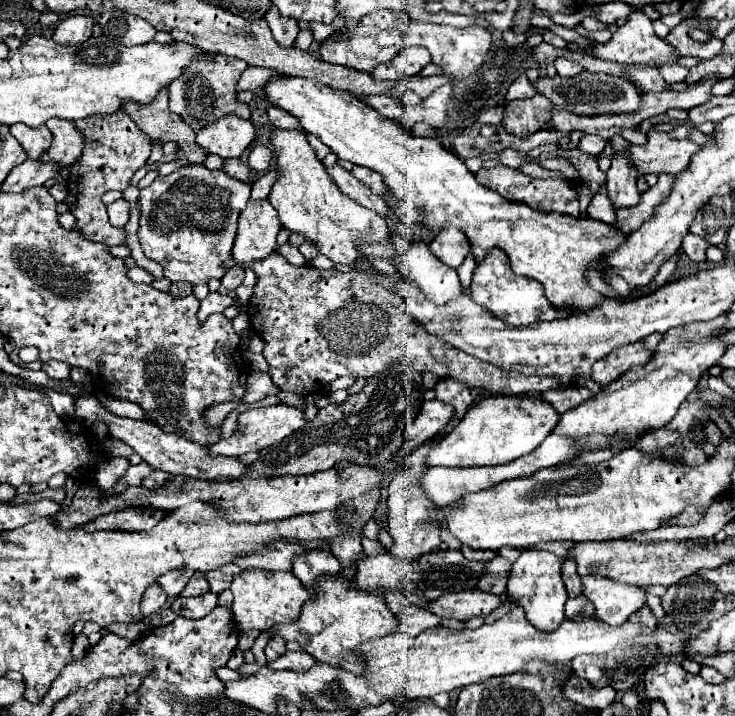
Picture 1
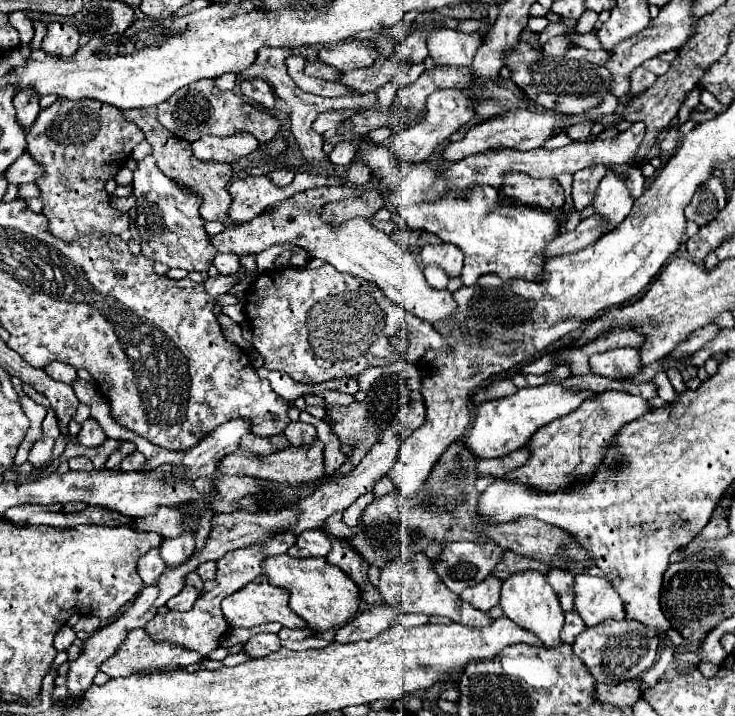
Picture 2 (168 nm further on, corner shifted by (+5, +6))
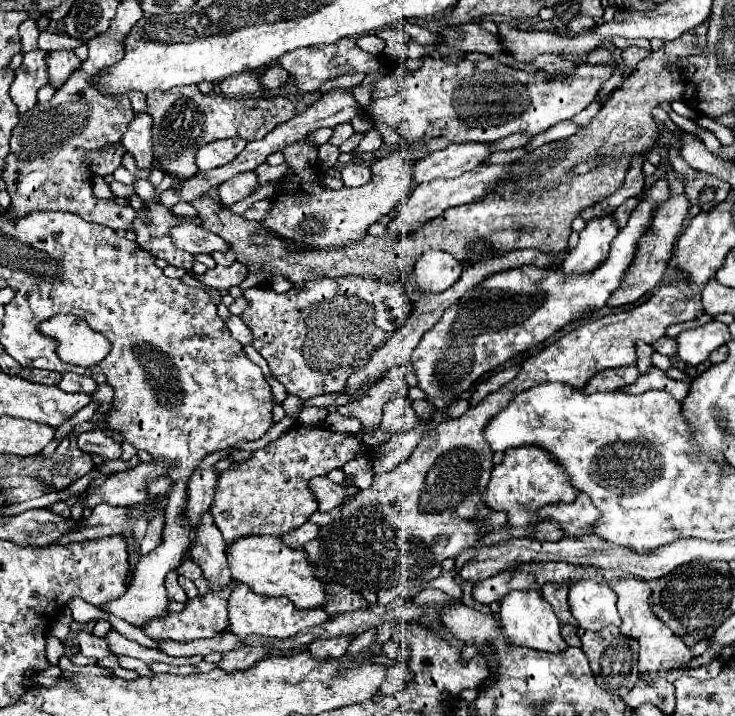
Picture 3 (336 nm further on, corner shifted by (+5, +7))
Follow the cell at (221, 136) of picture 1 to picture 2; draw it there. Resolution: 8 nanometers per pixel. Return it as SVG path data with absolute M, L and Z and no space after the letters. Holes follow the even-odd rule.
M238 132L234 136L216 138L214 134L202 136L192 142L192 152L200 160L212 162L236 162L242 156L254 152L258 148L258 140L250 132Z

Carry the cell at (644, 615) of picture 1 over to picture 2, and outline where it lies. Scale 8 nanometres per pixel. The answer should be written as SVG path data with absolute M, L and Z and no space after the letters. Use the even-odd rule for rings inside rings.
M628 618L606 620L578 634L572 648L574 648L574 654L586 664L590 674L596 678L596 682L616 684L616 682L634 680L642 672L654 666L658 658L658 646L660 646L660 640L656 638L658 638L656 630L648 628L638 620L628 620Z

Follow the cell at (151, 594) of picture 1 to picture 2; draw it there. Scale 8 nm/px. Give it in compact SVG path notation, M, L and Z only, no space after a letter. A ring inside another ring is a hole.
M150 550L148 554L144 554L144 558L140 558L138 572L144 580L144 586L156 586L156 582L164 574L164 562L162 562L158 550Z

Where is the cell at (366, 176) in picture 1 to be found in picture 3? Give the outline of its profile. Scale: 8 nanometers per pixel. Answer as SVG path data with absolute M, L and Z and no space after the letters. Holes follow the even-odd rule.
M352 161L342 169L342 181L346 187L362 187L372 179L372 171L366 163Z

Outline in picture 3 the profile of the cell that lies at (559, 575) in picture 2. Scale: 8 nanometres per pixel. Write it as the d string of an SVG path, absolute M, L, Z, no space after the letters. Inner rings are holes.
M548 583L540 589L540 593L552 605L552 609L554 609L554 613L556 613L556 617L562 625L576 627L576 619L570 617L570 609L568 609L568 603L566 603L566 595L568 595L568 585L566 583L562 583L562 585Z

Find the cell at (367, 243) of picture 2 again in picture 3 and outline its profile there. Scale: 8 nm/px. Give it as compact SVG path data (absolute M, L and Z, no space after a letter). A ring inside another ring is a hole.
M192 223L176 225L168 231L168 235L172 237L174 247L188 253L212 253L212 251L230 249L230 245L224 245L224 241L216 237L216 233Z

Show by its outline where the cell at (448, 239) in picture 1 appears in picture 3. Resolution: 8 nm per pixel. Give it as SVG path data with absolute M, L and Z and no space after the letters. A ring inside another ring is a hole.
M426 251L414 267L414 281L420 293L442 293L460 279L462 269L450 253Z

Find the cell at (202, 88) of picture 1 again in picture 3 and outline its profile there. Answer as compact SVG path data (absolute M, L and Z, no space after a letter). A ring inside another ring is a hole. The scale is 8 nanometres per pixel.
M182 85L182 87L172 87L170 91L152 91L146 95L146 103L148 103L148 113L154 119L152 125L152 151L154 151L154 165L160 165L168 175L172 175L174 179L188 179L192 175L198 173L196 167L196 151L212 141L218 139L228 139L228 137L242 137L246 141L256 141L256 139L264 139L272 129L276 129L280 123L292 119L296 115L294 105L286 99L286 97L245 97L230 98L212 91L208 95L200 93L200 89L196 85Z

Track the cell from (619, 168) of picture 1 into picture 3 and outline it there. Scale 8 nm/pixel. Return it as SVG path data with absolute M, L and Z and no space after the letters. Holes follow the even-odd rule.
M612 215L586 223L584 231L580 233L578 247L570 251L562 261L564 273L582 275L600 267L606 261L604 257L608 257L610 243L616 235L618 235L618 227Z

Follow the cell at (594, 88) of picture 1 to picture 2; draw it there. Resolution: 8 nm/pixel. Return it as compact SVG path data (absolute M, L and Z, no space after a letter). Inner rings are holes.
M520 42L520 46L512 50L506 66L512 70L512 80L516 86L520 86L530 100L538 102L544 108L568 114L582 114L590 108L596 108L612 86L612 76L606 66L594 66L568 58L550 58L540 50L534 50L528 42Z

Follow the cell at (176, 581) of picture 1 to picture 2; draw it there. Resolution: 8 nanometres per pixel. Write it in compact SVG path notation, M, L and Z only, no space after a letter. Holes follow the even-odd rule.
M194 536L168 538L164 546L160 546L160 556L168 568L178 568L188 562L194 552Z

